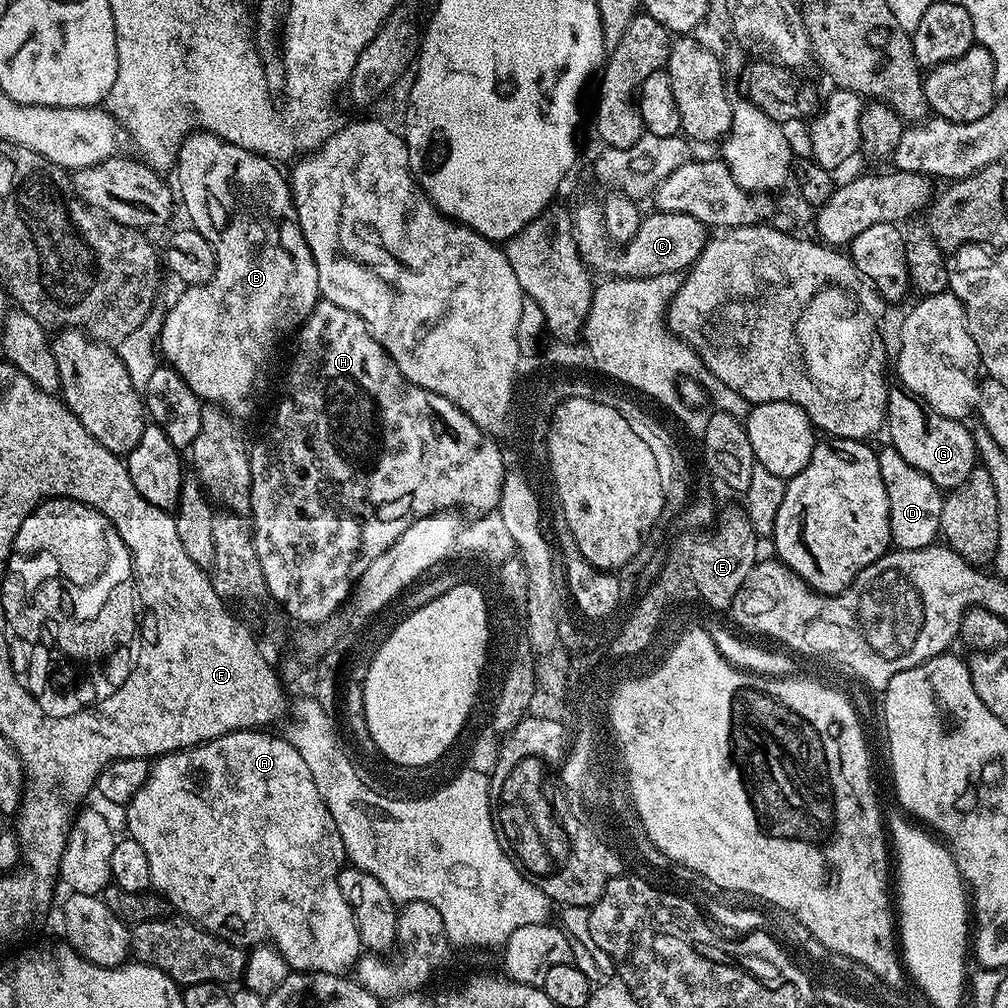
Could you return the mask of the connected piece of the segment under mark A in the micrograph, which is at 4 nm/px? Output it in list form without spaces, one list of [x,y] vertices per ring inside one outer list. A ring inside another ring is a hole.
[[[249,730],[246,732],[228,732],[204,744],[196,744],[192,748],[184,748],[181,752],[167,752],[151,765],[148,781],[134,794],[132,801],[126,805],[128,812],[127,835],[142,851],[150,862],[150,878],[152,888],[172,903],[173,909],[181,917],[212,932],[221,940],[241,946],[263,945],[267,942],[284,956],[289,969],[298,972],[325,972],[342,976],[355,969],[356,961],[362,955],[362,945],[358,926],[354,922],[352,907],[342,898],[342,890],[338,886],[338,874],[346,864],[346,853],[342,834],[338,834],[338,826],[334,826],[334,818],[330,810],[326,810],[326,802],[322,802],[322,794],[318,794],[318,786],[314,786],[314,778],[310,774],[302,754],[294,750],[294,746],[283,735],[271,736],[268,730]]]

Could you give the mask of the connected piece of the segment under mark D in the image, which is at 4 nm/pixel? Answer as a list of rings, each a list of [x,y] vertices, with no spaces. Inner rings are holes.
[[[881,447],[878,455],[882,482],[886,486],[892,544],[902,552],[929,548],[930,545],[937,543],[940,536],[945,493],[937,484],[930,482],[930,478],[926,478],[922,470],[910,466],[910,462],[906,462],[906,458],[902,458],[902,454],[898,454],[896,448]]]

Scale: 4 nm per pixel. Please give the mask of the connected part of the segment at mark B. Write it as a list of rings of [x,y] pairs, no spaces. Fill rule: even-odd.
[[[193,132],[192,135],[186,137],[180,144],[180,153],[176,156],[174,165],[179,199],[180,196],[184,199],[184,208],[188,211],[189,218],[192,219],[189,220],[191,227],[195,228],[198,234],[202,234],[202,238],[206,238],[206,242],[212,244],[212,249],[216,255],[216,269],[208,283],[185,287],[184,293],[173,302],[172,309],[163,313],[164,325],[160,328],[158,348],[163,359],[164,356],[168,359],[165,361],[187,382],[190,390],[194,390],[194,394],[199,396],[201,401],[218,404],[221,408],[225,408],[231,416],[237,418],[251,414],[252,407],[256,404],[256,391],[268,380],[268,363],[271,362],[272,355],[275,354],[276,347],[279,346],[284,332],[290,331],[291,328],[292,331],[299,329],[300,325],[308,319],[308,315],[312,313],[312,308],[317,300],[321,299],[320,287],[318,286],[318,266],[310,254],[310,246],[306,242],[304,232],[296,217],[296,207],[292,201],[289,181],[286,179],[285,173],[283,176],[276,168],[279,167],[267,156],[262,156],[260,153],[250,150],[242,150],[242,146],[234,146],[209,132]]]

